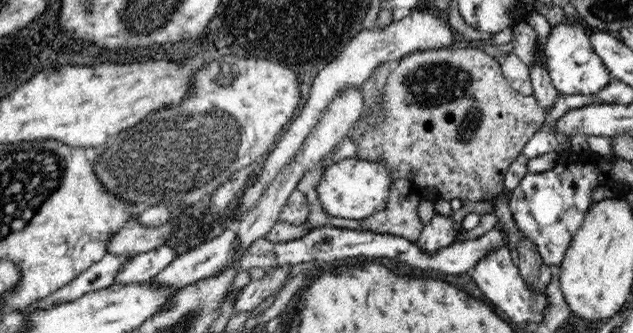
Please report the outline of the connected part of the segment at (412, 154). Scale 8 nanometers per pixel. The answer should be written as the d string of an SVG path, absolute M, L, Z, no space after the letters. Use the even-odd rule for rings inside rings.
M460 45L453 49L435 49L432 51L420 51L419 53L411 53L399 62L394 63L387 78L387 82L382 90L382 101L378 106L382 110L384 117L372 127L369 127L361 136L356 144L357 155L356 158L361 160L371 160L375 162L382 162L390 172L391 186L390 195L386 207L374 215L368 216L362 220L360 224L361 230L369 232L376 232L377 234L389 234L391 236L399 236L409 242L417 242L420 234L423 232L424 224L419 218L421 214L419 206L422 206L423 200L430 200L434 202L443 198L443 200L453 200L459 198L460 200L471 200L471 202L481 202L487 198L495 198L497 194L502 194L505 189L505 174L509 170L512 162L521 153L521 150L529 143L529 140L542 128L543 122L546 120L546 114L551 110L541 108L538 105L537 99L533 94L527 96L519 91L516 91L506 77L503 75L499 62L485 53L481 48L466 47Z

